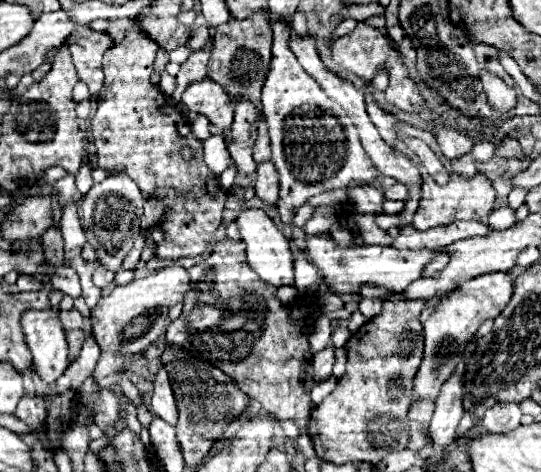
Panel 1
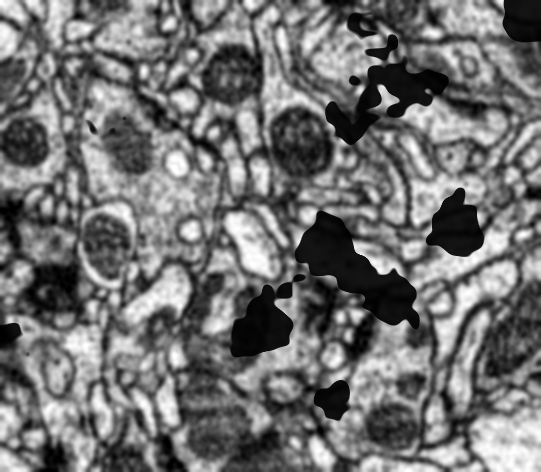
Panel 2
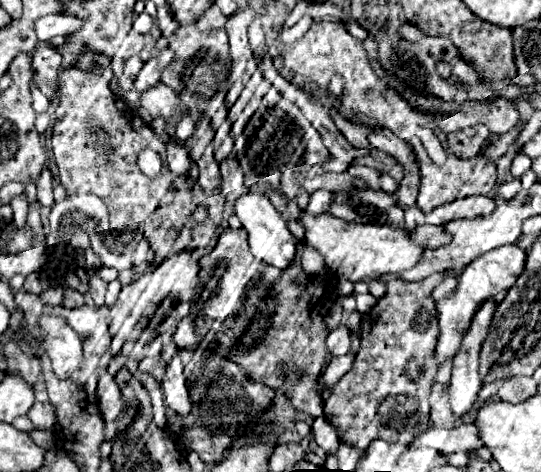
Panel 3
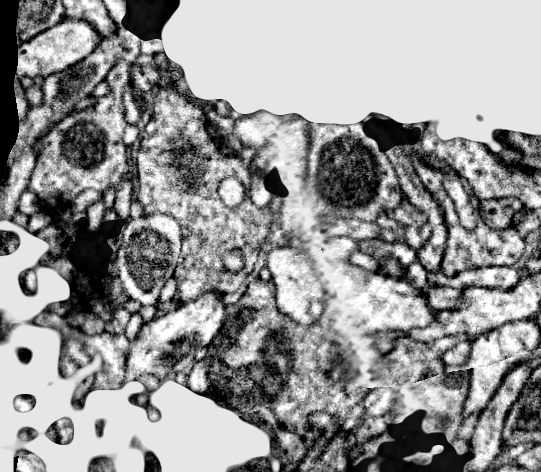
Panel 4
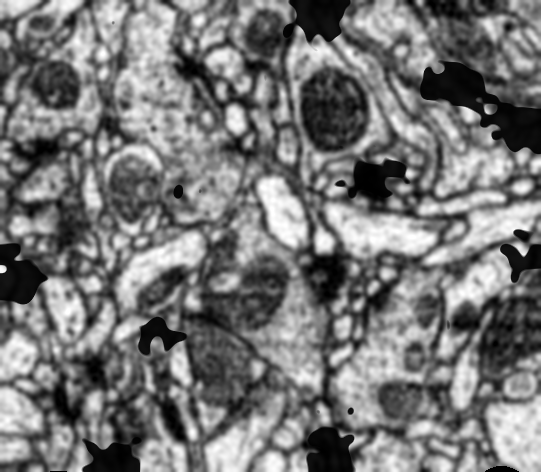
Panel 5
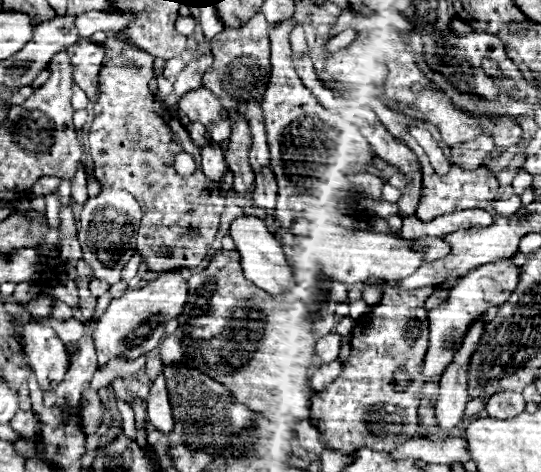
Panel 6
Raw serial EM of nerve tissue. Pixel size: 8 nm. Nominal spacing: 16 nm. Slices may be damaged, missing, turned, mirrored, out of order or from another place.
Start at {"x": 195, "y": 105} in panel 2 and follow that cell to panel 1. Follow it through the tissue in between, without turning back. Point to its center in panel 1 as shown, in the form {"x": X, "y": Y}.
{"x": 205, "y": 97}

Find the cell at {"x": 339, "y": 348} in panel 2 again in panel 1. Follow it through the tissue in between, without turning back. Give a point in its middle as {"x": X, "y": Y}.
{"x": 323, "y": 362}

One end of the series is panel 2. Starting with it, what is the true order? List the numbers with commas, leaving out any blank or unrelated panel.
2, 4, 3, 6, 5, 1

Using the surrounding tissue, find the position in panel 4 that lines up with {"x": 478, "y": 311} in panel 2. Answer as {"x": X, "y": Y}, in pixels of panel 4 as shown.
{"x": 520, "y": 362}

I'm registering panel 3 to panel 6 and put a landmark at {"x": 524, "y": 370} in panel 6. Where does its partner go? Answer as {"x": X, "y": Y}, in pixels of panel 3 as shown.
{"x": 534, "y": 354}

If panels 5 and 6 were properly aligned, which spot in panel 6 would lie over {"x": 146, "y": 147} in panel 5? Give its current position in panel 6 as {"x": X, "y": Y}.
{"x": 123, "y": 193}

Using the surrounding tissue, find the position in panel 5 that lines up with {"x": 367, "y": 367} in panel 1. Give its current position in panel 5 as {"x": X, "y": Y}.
{"x": 385, "y": 334}

